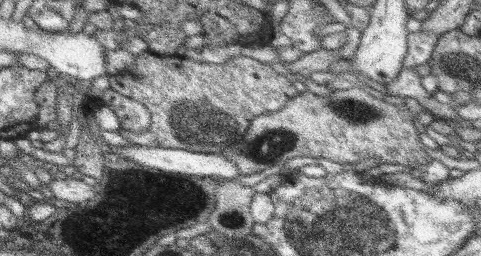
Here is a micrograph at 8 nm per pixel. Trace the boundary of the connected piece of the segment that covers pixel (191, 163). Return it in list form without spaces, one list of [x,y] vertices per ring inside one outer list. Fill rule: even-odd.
[[[134,144],[129,147],[111,146],[111,150],[121,158],[130,159],[137,165],[162,172],[216,180],[238,177],[236,165],[217,153],[194,153],[185,149],[143,147]]]

